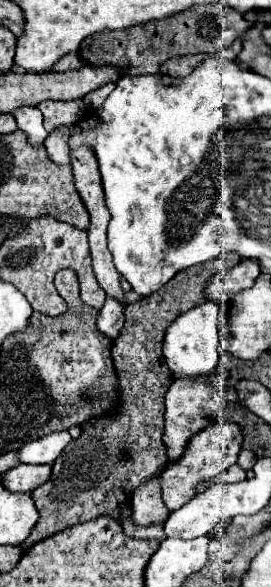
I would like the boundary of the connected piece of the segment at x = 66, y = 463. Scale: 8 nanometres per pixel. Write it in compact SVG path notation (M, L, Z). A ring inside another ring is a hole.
M228 251L212 261L176 273L176 277L158 293L126 305L124 329L112 345L112 359L120 389L118 409L110 415L90 419L86 427L80 427L80 437L72 439L54 461L50 481L32 491L40 521L26 543L22 543L24 551L76 523L84 523L100 515L118 519L120 507L132 499L134 489L158 473L158 469L166 463L166 447L162 443L164 395L174 377L162 355L164 331L180 313L206 301L204 289L210 277L236 267L240 261L242 257L238 253Z

